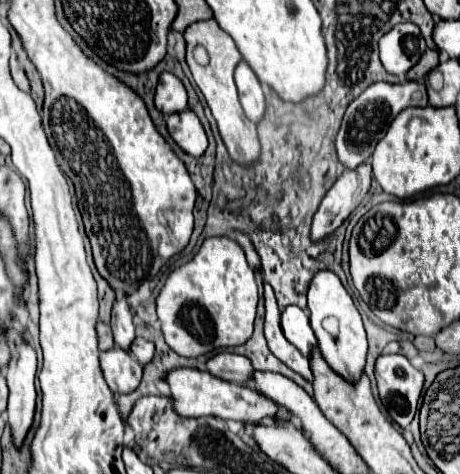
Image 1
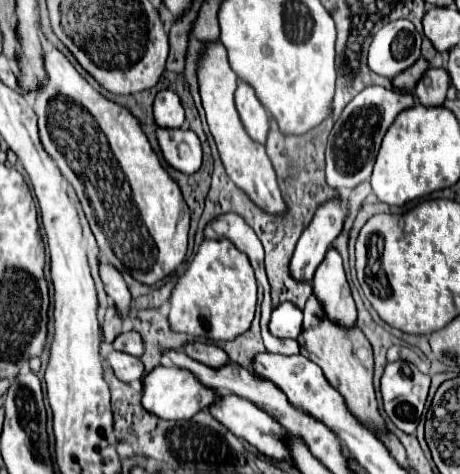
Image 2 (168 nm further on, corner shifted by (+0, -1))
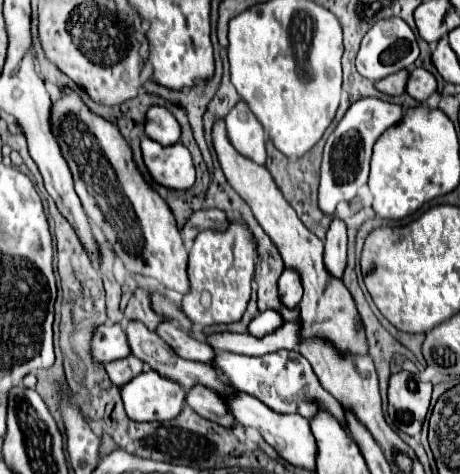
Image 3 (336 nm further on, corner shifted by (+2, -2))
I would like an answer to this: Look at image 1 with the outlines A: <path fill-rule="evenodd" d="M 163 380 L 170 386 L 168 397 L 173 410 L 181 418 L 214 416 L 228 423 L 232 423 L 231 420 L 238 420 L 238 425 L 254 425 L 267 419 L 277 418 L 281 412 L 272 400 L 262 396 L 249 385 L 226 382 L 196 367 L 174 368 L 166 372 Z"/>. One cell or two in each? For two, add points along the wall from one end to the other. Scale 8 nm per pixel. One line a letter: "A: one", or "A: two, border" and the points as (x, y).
A: one

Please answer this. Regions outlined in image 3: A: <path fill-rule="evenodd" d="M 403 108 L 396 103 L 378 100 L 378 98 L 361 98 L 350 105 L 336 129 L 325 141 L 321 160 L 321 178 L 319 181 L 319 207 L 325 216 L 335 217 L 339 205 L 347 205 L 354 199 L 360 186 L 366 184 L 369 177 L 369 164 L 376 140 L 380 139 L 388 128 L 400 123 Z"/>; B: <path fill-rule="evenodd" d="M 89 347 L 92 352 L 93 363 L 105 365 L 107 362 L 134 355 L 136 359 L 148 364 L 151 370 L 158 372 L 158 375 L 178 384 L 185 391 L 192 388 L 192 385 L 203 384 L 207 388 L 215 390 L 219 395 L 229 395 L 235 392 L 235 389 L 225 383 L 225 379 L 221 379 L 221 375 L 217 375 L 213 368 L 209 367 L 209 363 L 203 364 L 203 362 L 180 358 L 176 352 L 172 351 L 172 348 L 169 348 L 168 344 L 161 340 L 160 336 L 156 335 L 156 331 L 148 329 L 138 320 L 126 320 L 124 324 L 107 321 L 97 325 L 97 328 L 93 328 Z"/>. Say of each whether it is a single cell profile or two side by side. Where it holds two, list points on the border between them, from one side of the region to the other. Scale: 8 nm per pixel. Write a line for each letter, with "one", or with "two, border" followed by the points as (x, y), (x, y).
A: one
B: two, border (123, 324), (124, 338), (128, 351), (131, 354)

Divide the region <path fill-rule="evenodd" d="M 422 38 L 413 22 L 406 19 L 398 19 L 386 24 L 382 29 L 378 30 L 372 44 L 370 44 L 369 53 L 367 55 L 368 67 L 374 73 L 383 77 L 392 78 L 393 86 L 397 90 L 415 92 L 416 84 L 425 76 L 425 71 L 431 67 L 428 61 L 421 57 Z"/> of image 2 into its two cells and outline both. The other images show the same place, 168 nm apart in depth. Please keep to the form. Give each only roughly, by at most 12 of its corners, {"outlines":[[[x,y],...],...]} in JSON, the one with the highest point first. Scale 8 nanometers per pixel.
{"outlines":[[[398,19],[378,30],[368,67],[394,78],[418,62],[422,38]],[[424,57],[391,79],[397,90],[413,94],[431,66]]]}

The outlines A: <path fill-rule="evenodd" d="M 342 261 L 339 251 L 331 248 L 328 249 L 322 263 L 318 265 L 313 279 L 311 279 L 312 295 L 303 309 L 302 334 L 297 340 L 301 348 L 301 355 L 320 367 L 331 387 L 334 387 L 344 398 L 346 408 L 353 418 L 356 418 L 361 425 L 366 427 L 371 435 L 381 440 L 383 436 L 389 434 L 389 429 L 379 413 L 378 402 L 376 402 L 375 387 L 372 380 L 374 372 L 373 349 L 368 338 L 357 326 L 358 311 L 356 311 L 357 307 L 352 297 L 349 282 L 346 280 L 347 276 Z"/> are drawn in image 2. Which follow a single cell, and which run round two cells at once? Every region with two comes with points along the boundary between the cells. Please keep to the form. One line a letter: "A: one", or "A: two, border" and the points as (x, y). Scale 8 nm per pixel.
A: two, border (312, 294), (327, 319), (346, 329), (357, 326)

